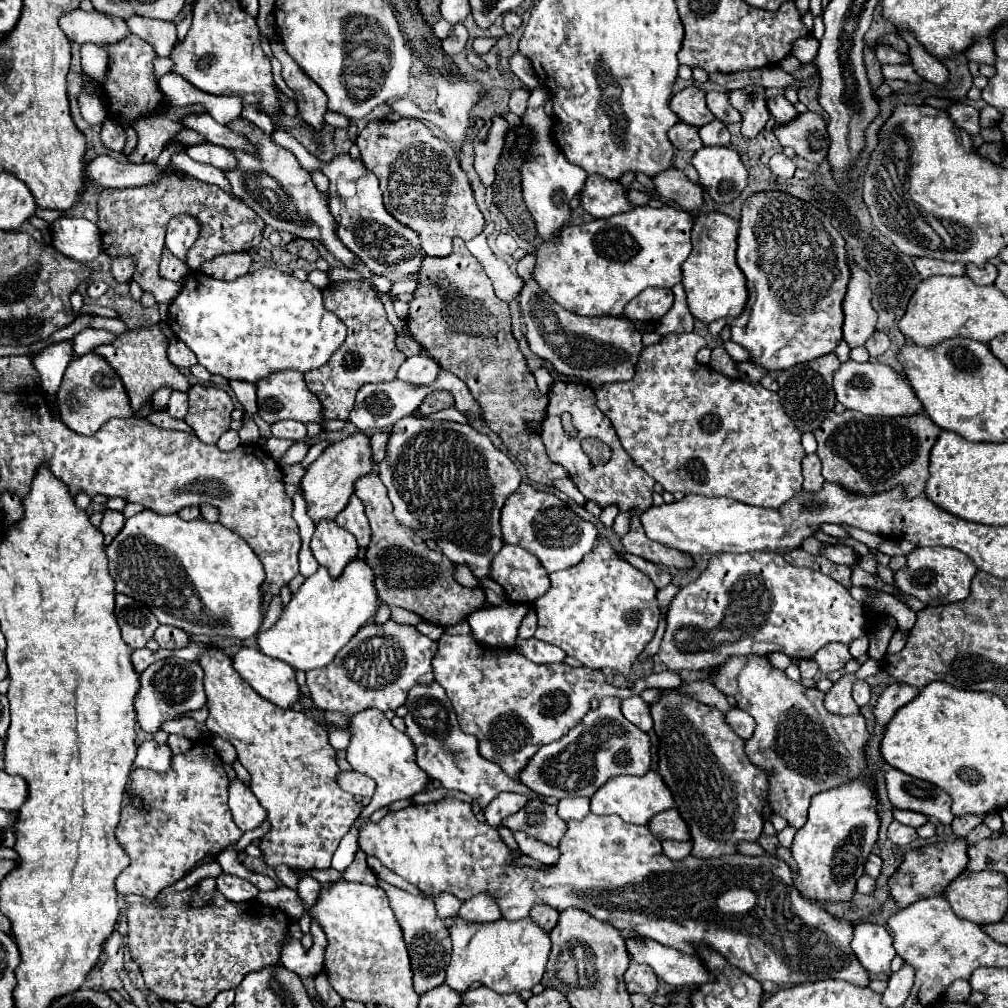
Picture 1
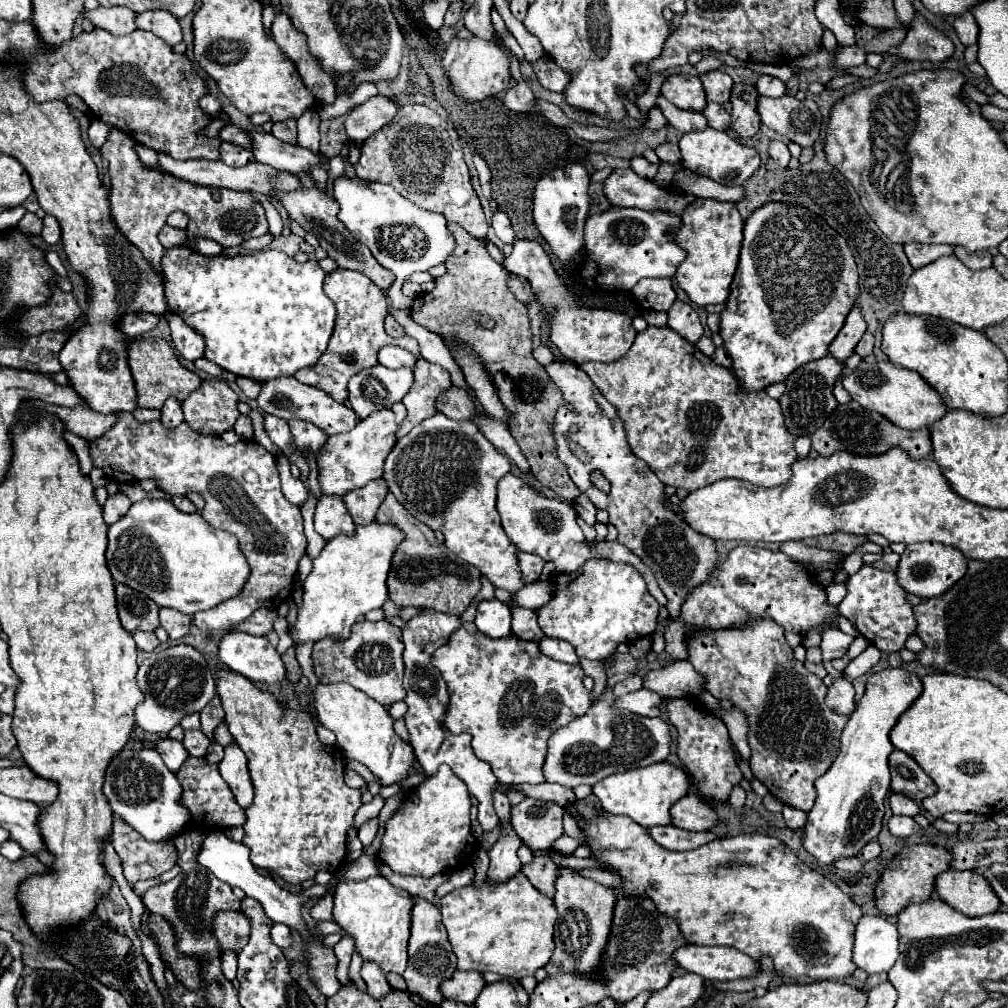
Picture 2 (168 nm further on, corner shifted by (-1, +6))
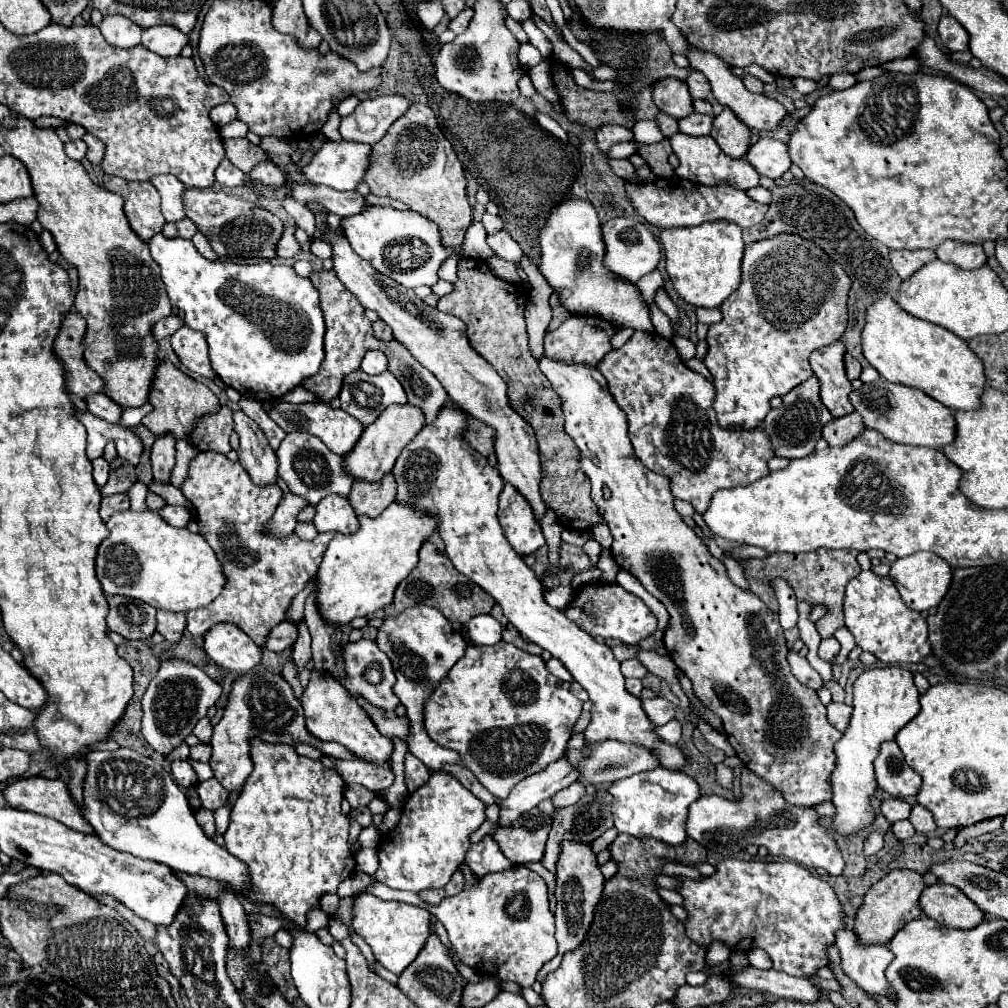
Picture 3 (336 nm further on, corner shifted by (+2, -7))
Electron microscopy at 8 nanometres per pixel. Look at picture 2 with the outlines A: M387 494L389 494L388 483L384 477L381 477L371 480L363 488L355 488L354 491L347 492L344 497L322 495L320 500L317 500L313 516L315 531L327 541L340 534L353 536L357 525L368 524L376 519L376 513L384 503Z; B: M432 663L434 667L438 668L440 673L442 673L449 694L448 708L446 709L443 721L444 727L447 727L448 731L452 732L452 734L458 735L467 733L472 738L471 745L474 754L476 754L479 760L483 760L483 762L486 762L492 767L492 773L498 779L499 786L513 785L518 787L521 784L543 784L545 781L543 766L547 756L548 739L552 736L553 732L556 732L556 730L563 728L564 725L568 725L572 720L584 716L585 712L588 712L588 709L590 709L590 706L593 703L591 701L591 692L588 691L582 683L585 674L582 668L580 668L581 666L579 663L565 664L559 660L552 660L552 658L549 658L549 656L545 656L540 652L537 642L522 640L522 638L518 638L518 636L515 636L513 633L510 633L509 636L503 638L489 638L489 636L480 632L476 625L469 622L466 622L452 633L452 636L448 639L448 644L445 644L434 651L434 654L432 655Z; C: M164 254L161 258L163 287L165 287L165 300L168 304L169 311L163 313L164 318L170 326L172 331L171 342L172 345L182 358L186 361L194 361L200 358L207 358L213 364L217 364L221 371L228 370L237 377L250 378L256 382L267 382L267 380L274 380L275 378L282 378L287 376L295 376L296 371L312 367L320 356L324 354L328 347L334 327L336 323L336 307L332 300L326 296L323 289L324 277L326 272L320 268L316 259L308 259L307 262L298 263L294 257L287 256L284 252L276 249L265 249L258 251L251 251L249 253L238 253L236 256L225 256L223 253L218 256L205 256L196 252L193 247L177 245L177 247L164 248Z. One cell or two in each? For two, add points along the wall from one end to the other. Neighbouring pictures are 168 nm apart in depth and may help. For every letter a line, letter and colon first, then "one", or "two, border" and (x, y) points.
A: two, border (343, 497), (347, 512), (357, 524)
B: one
C: two, border (168, 311), (178, 314), (186, 324), (203, 337), (203, 357)

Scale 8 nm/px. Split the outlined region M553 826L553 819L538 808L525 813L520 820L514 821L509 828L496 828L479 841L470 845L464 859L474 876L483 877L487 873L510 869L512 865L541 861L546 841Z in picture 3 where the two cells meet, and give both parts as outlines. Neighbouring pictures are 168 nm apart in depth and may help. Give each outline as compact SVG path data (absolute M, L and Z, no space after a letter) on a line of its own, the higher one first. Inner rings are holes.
M538 808L525 813L509 828L496 828L493 838L514 865L541 861L553 819Z
M492 833L485 835L479 843L470 845L464 864L471 868L476 877L483 877L487 873L507 870L514 865L512 861L508 861L505 855L503 855Z

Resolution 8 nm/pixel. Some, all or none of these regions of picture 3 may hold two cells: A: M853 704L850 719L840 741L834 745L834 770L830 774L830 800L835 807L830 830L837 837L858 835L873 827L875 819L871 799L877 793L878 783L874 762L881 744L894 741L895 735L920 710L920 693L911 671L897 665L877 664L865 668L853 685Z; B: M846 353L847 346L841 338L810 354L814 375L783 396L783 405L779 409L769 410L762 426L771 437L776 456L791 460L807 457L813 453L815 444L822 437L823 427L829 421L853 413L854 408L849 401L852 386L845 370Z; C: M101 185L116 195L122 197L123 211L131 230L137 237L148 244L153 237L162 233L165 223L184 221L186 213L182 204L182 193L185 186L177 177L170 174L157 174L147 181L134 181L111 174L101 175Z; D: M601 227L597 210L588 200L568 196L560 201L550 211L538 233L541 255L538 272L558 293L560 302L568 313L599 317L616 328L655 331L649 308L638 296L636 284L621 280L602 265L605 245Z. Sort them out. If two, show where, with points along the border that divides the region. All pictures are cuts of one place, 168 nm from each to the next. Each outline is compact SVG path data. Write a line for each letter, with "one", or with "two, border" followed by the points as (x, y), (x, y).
A: one
B: two, border (814, 373), (819, 382), (820, 400), (833, 418)
C: two, border (150, 180), (150, 183), (160, 195), (160, 211), (165, 222)
D: one

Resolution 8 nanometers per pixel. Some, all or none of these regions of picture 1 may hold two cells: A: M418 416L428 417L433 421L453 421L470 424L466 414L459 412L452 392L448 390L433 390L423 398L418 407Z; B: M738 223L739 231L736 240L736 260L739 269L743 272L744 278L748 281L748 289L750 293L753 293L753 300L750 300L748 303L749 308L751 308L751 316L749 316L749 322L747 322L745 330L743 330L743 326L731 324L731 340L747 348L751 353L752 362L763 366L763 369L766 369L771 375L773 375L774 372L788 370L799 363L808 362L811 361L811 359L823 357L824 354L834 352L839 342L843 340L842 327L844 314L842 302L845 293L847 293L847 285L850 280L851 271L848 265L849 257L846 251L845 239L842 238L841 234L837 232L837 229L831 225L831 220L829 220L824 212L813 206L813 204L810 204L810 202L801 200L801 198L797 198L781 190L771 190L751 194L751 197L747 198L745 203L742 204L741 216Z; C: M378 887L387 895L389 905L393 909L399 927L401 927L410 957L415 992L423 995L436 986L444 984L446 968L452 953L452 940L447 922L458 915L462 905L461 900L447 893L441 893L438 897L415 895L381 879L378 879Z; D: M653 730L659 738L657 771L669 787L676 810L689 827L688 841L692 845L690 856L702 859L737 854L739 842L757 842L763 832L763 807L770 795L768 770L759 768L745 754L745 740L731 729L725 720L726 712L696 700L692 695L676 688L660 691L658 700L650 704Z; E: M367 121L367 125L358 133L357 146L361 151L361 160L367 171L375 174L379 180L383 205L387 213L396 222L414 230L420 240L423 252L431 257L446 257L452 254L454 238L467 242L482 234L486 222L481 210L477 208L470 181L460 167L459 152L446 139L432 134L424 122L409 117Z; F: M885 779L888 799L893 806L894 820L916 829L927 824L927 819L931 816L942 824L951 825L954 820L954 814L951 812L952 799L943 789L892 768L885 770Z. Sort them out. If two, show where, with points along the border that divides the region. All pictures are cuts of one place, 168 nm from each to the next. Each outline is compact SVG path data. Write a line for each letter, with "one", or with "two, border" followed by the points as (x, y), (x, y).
A: two, border (455, 407), (446, 407), (442, 410), (434, 411), (427, 416)
B: one
C: two, border (432, 897), (437, 914), (446, 922)
D: one
E: one
F: two, border (893, 809), (909, 809), (928, 816)

